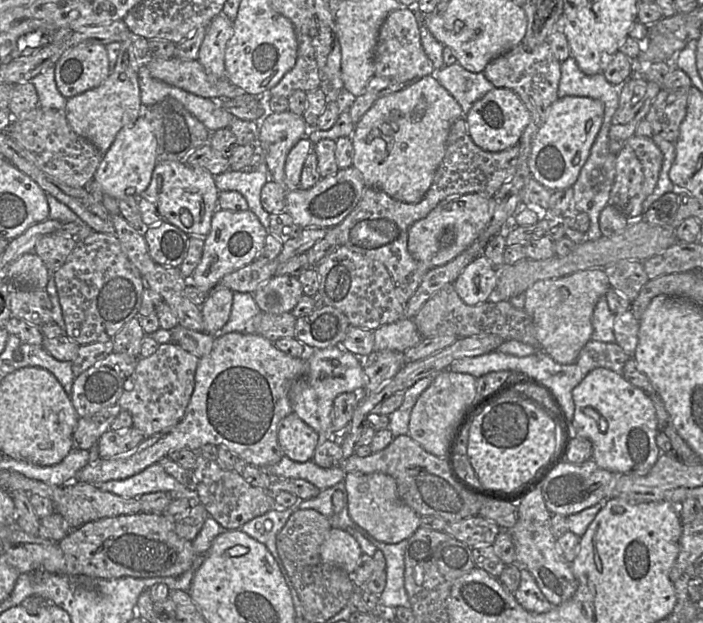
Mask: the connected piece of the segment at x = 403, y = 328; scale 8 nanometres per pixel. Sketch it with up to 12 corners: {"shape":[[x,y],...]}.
{"shape":[[406,317],[380,326],[374,351],[404,353],[422,339]]}

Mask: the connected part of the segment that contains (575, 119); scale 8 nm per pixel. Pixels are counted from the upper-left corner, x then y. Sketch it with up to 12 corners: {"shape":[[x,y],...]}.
{"shape":[[558,98],[531,143],[531,177],[573,187],[604,105]]}

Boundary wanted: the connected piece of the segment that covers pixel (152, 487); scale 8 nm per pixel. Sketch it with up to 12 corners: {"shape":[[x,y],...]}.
{"shape":[[155,463],[123,480],[96,485],[125,499],[168,492],[198,502],[190,491]]}

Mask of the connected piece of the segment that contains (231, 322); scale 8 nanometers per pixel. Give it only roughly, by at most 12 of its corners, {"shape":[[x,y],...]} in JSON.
{"shape":[[233,292],[230,317],[216,336],[256,334],[252,293]]}

